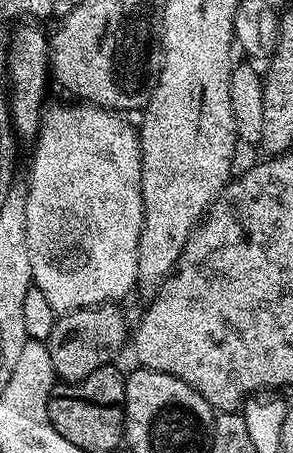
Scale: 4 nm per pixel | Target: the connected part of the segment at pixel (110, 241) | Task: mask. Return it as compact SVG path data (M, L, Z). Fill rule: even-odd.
M72 103L76 105L52 105L49 104L44 111L44 117L40 121L40 132L34 138L36 150L32 153L32 166L28 169L28 177L26 176L26 184L28 187L28 198L24 204L26 211L26 243L30 247L30 267L32 268L32 283L35 288L42 291L42 295L46 295L50 307L54 307L57 314L71 313L73 309L89 309L92 305L106 305L109 303L119 302L119 297L124 297L128 292L136 289L136 276L138 275L138 243L142 235L142 227L144 226L144 204L142 203L142 159L140 158L140 134L135 124L131 125L127 121L127 116L121 115L119 112L110 109L101 109L99 105L91 103Z

